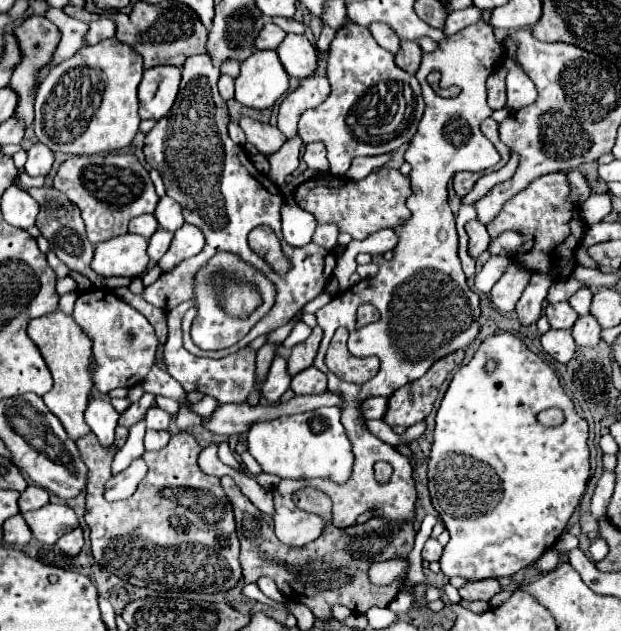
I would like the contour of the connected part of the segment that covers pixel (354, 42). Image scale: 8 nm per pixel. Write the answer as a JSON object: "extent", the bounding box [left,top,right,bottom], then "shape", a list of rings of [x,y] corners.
{"extent":[299,23,425,177],"shape":[[[349,23],[337,31],[329,47],[327,79],[331,83],[331,93],[319,107],[303,111],[299,119],[299,137],[303,145],[315,143],[315,141],[321,141],[325,145],[327,159],[331,163],[331,173],[335,177],[345,175],[345,171],[349,169],[355,157],[373,157],[373,155],[391,153],[399,149],[401,145],[407,145],[409,139],[415,135],[417,123],[425,107],[421,85],[417,83],[415,75],[409,75],[407,71],[395,65],[393,55],[377,45],[377,41],[371,37],[367,27]]]}

